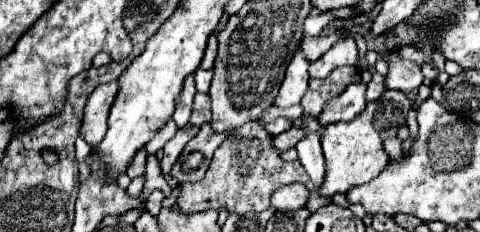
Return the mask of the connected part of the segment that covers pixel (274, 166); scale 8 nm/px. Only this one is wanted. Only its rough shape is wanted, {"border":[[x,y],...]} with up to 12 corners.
{"border":[[259,125],[235,129],[183,211],[261,213],[275,189],[313,183]]}

